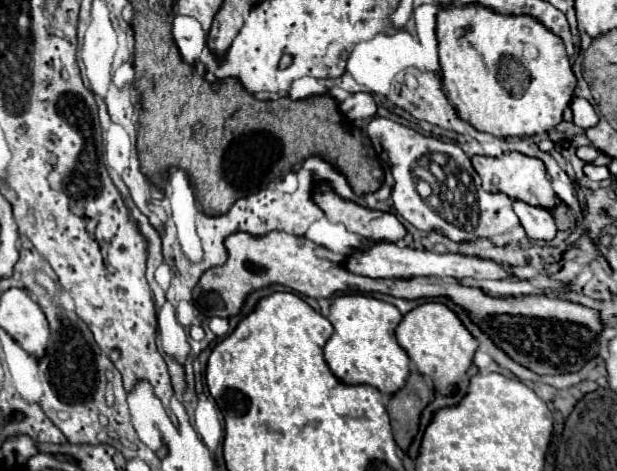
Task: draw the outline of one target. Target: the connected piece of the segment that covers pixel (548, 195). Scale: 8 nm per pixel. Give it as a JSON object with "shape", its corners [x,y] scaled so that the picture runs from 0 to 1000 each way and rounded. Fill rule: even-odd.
{"shape":[[[818,325],[812,333],[763,333],[770,363],[776,367],[776,376],[783,380],[783,401],[786,406],[815,406],[825,418],[844,423],[857,435],[874,435],[883,444],[896,444],[903,431],[903,414],[893,401],[893,384],[887,380],[883,367],[883,350],[877,338],[867,333],[854,333],[848,325]]]}

